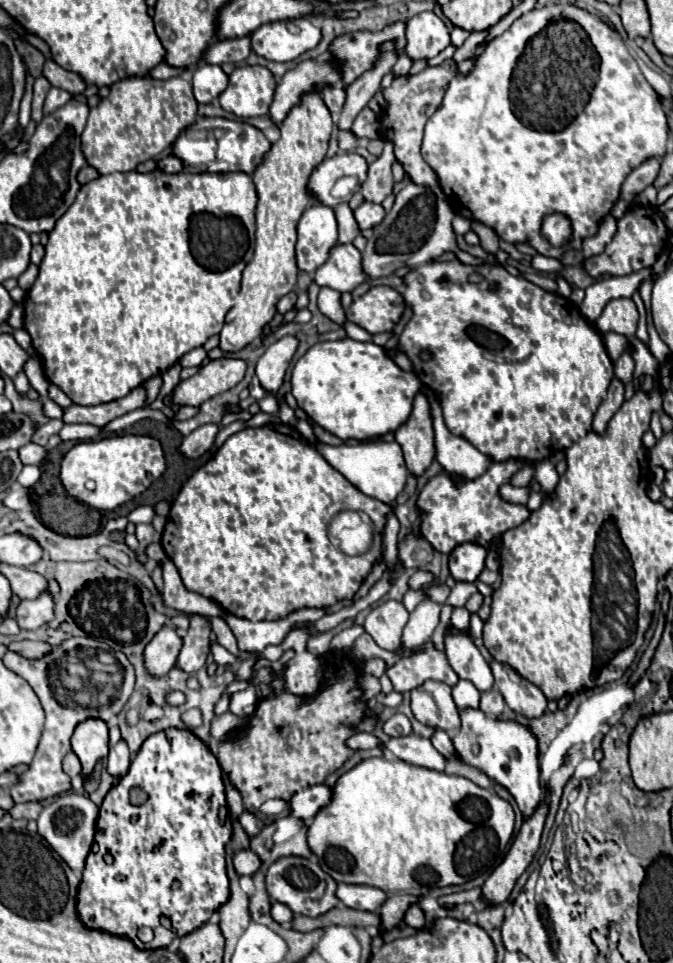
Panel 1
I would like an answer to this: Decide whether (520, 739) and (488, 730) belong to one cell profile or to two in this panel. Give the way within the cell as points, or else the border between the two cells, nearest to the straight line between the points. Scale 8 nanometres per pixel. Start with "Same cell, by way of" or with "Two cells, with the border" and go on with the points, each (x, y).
Same cell, by way of (504, 739)

